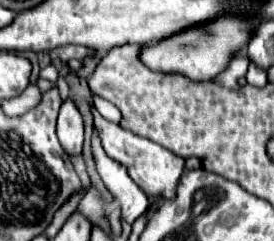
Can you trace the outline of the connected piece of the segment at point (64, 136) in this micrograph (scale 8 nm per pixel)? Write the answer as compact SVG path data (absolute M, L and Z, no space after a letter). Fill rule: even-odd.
M67 99L61 105L59 119L57 119L57 135L59 135L59 141L61 141L63 149L69 155L81 153L85 125L83 125L83 115L79 113L73 99Z

